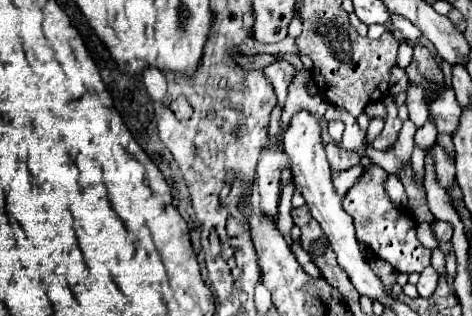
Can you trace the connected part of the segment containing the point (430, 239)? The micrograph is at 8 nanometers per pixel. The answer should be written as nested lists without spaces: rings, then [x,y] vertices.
[[[427,222],[418,223],[416,226],[417,237],[421,244],[429,249],[434,249],[439,246],[438,240],[434,237],[431,225]]]

